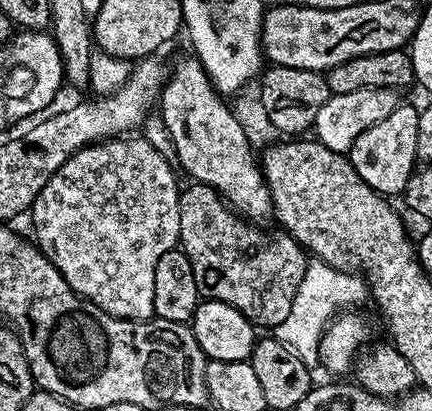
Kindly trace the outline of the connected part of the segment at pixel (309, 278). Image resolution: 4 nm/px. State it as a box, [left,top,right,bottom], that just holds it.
[273,261,368,365]

